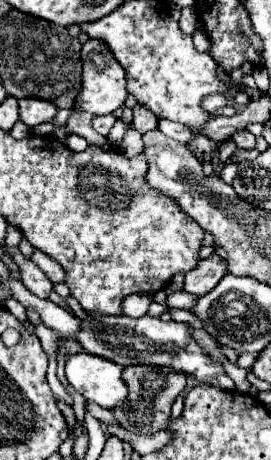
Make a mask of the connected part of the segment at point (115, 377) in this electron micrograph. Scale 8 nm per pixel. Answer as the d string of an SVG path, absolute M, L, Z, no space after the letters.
M80 352L66 362L66 378L86 400L112 410L128 398L128 386L122 380L124 366L106 358Z

